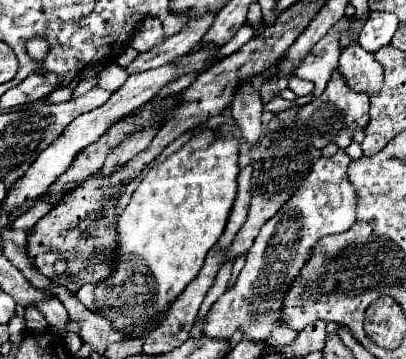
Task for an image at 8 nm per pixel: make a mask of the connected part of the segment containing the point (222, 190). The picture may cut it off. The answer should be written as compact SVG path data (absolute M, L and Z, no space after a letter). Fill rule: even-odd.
M201 128L183 144L175 154L167 156L163 162L153 166L149 174L139 182L129 204L117 222L117 264L115 272L95 286L95 302L101 306L101 316L109 318L115 330L125 330L127 334L147 334L149 326L157 316L173 302L185 286L201 270L207 252L221 238L229 212L237 196L237 176L239 176L239 138L219 136L211 128Z

